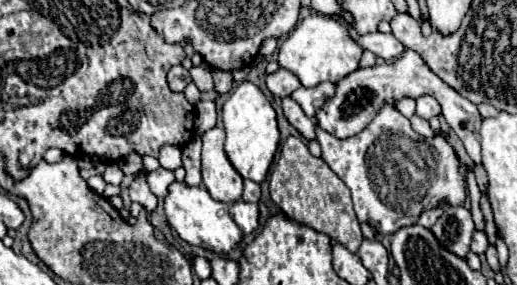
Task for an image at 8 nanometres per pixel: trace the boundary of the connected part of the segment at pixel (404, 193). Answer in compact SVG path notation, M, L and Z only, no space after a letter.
M393 102L385 104L373 118L373 122L357 136L339 140L339 138L333 138L329 132L323 132L321 128L317 128L317 142L321 144L321 150L323 150L321 158L351 190L355 214L359 222L367 222L379 234L393 234L403 226L415 224L421 212L425 210L431 210L437 206L463 206L463 202L467 200L467 188L465 188L465 176L461 172L461 162L453 146L447 142L447 138L443 134L435 134L431 140L419 136L411 128L409 118L405 118L395 108Z

